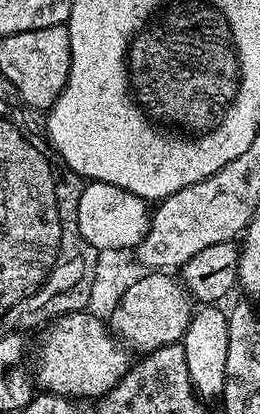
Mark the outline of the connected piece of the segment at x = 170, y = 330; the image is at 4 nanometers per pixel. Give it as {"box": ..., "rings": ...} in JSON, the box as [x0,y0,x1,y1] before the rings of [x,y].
{"box":[108,270,196,353],"rings":[[[150,270],[124,291],[124,296],[108,317],[108,327],[121,343],[131,349],[142,348],[141,351],[147,353],[153,348],[181,341],[196,308],[186,285],[181,279],[174,277],[173,280],[170,276],[173,275],[162,270]]]}

